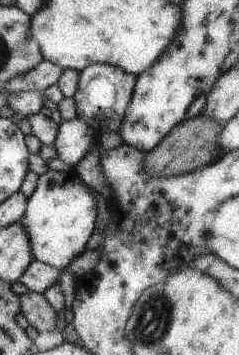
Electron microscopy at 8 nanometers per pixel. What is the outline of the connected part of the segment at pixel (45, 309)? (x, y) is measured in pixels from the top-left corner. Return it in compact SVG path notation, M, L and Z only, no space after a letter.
M39 292L21 294L20 309L28 325L35 327L39 333L55 333L57 328L57 311L49 304L46 297Z

